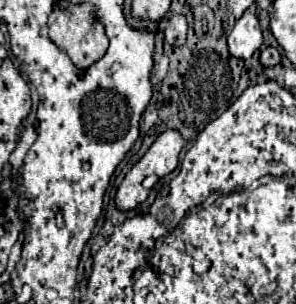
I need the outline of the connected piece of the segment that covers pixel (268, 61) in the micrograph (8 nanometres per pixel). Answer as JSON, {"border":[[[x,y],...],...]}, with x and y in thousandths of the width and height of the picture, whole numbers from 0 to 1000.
{"border":[[[899,155],[899,161],[882,164],[875,201],[892,220],[926,220],[946,207],[946,174],[926,155]]]}

